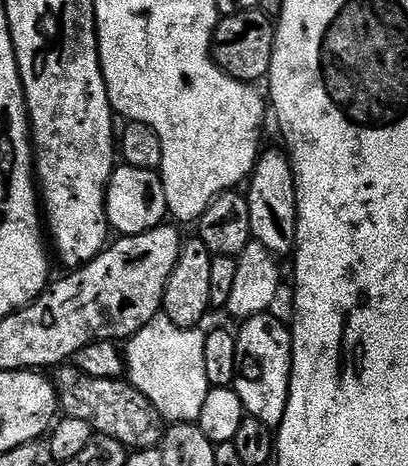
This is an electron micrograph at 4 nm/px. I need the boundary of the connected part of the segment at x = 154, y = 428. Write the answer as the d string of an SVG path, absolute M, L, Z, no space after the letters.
M74 367L60 368L58 373L59 400L66 416L88 421L96 434L115 437L122 445L136 450L154 449L162 442L165 436L164 418L159 416L153 403L149 403L149 399L145 399L145 395L141 395L134 385L114 377L81 375Z

